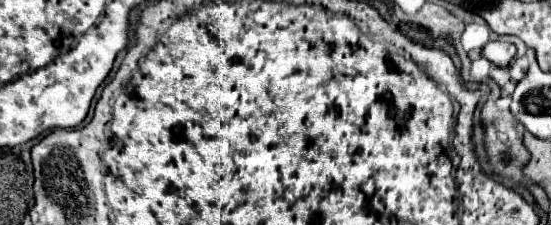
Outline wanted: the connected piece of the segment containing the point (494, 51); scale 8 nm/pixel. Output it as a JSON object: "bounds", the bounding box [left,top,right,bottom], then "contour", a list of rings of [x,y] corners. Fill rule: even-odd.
{"bounds":[482,41,516,67],"contour":[[[490,41],[484,49],[482,49],[482,57],[490,59],[492,63],[496,63],[498,67],[508,67],[510,61],[514,59],[516,47],[514,43],[506,43],[506,41]]]}

